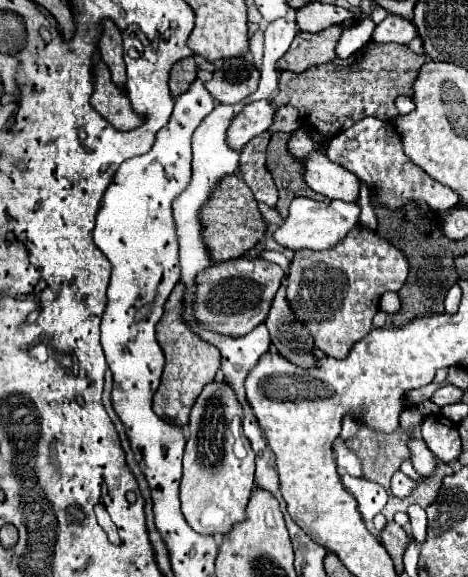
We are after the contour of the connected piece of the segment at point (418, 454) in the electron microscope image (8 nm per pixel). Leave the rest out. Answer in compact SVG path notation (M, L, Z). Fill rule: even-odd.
M408 440L408 448L412 454L412 464L421 477L429 476L434 472L434 454L430 452L424 440Z

